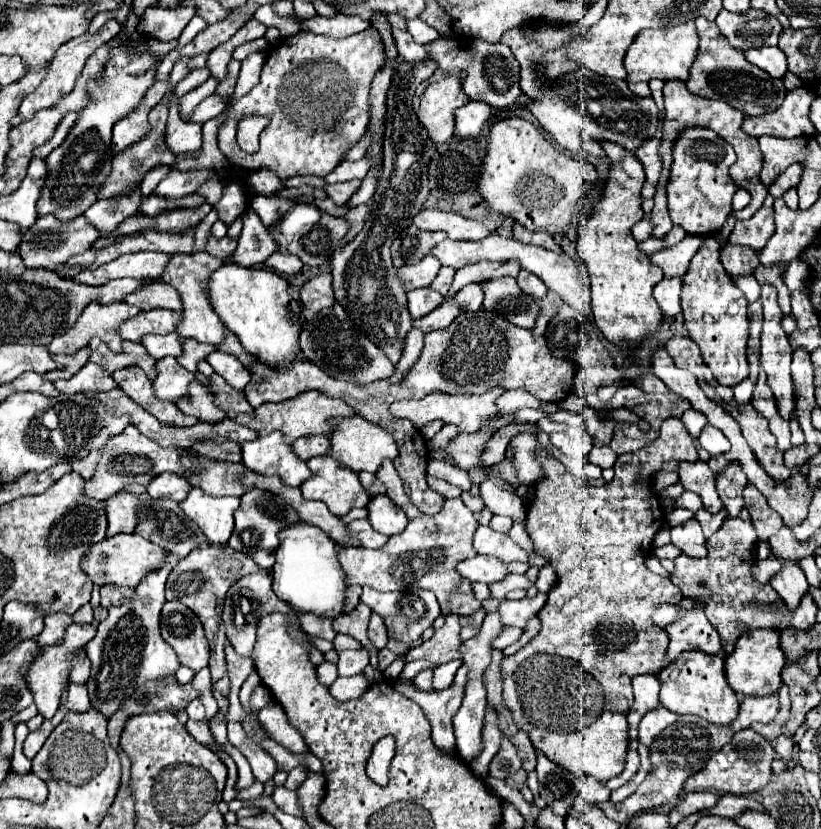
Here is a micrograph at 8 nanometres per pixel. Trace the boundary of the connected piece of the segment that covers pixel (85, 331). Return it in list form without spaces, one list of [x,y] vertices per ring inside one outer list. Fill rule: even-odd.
[[[91,302],[83,314],[77,318],[75,326],[69,328],[63,336],[57,336],[49,344],[49,352],[53,354],[73,354],[89,344],[93,336],[101,338],[111,350],[121,350],[121,338],[119,338],[119,322],[125,322],[133,314],[139,314],[139,308],[129,306],[125,302],[113,302],[113,304],[99,304]]]

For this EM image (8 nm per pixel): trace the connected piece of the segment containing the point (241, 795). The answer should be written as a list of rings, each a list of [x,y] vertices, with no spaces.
[[[254,779],[253,784],[244,790],[241,790],[238,792],[238,795],[236,799],[241,799],[241,800],[254,800],[258,798],[264,790],[264,785]]]

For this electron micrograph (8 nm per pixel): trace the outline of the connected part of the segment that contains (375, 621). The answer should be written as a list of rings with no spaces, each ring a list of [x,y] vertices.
[[[371,614],[371,620],[369,620],[369,640],[373,642],[373,646],[377,650],[385,648],[387,646],[387,630],[383,626],[383,618],[379,618],[379,614]]]

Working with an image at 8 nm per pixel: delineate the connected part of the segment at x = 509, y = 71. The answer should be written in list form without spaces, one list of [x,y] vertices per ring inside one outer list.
[[[437,38],[433,42],[425,44],[427,54],[437,62],[443,70],[462,69],[467,72],[463,84],[463,92],[471,100],[483,100],[493,108],[507,108],[517,102],[521,96],[519,88],[519,62],[515,60],[511,48],[503,44],[489,44],[477,38]]]

